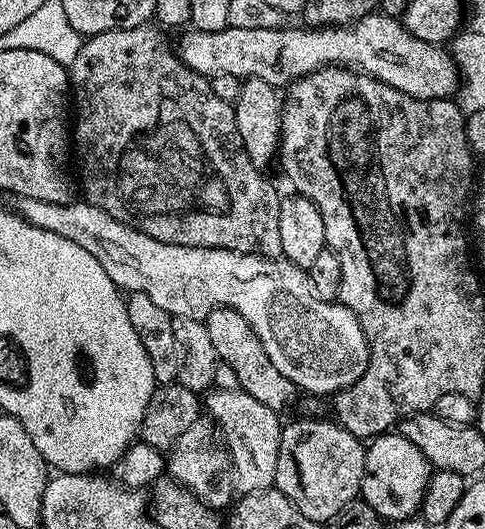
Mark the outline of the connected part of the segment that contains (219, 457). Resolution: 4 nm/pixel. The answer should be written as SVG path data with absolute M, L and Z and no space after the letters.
M199 418L192 422L192 426L188 426L188 430L180 434L180 438L176 438L168 453L168 474L178 484L196 494L196 498L209 508L225 510L229 504L231 507L235 499L236 489L230 466L230 453L220 443L215 425L209 419Z

